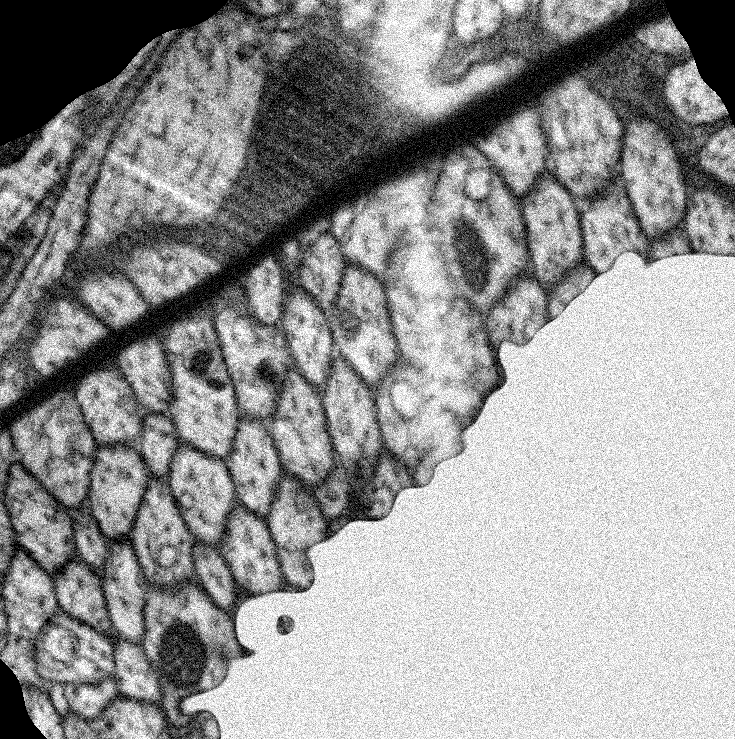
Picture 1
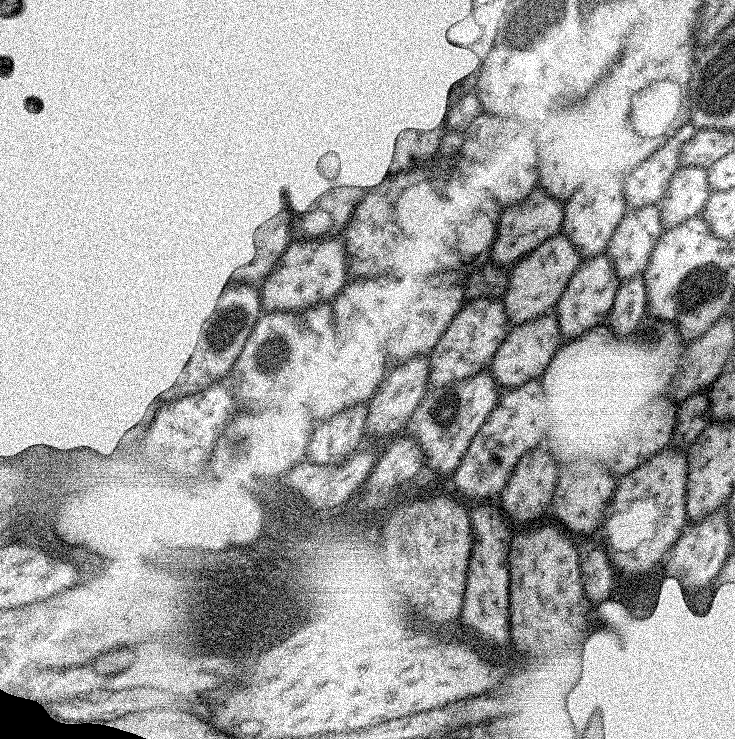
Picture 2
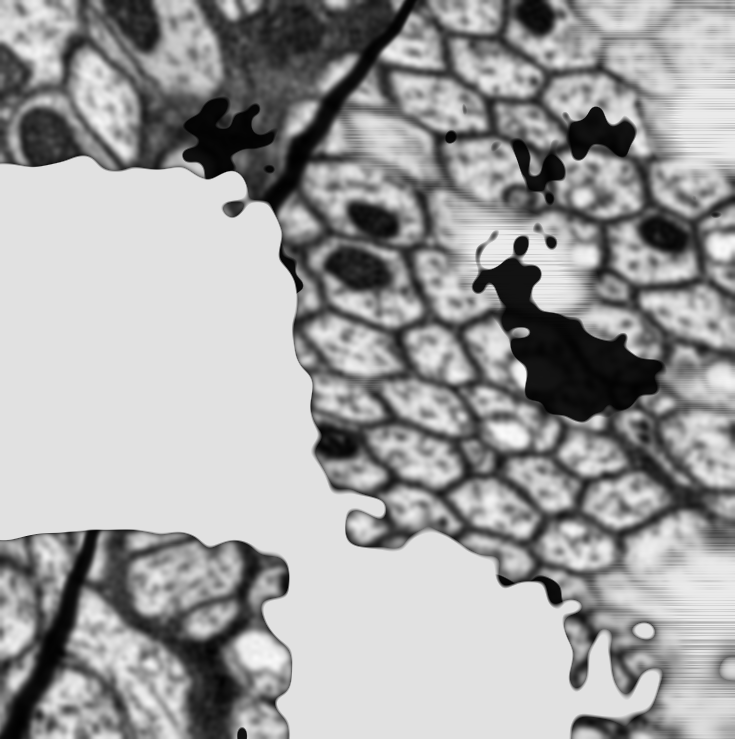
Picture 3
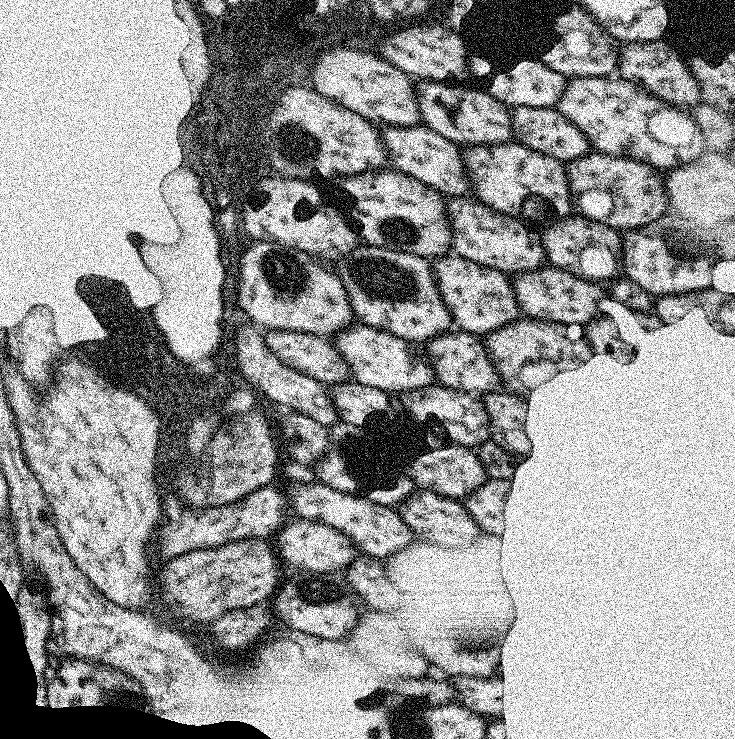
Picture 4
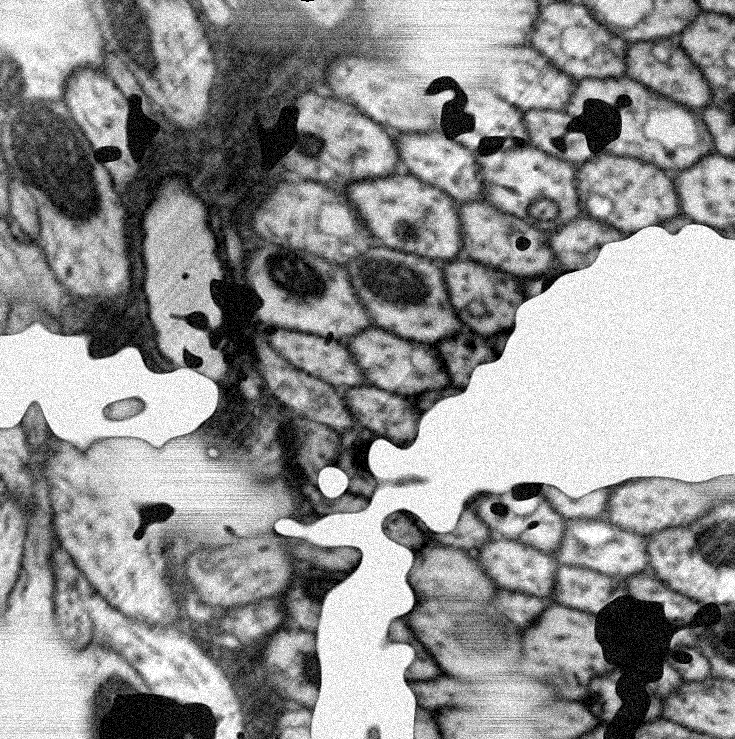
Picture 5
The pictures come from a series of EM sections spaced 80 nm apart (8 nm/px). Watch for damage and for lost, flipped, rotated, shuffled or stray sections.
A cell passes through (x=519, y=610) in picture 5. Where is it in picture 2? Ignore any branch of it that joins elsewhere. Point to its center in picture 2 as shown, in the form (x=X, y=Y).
(x=630, y=306)

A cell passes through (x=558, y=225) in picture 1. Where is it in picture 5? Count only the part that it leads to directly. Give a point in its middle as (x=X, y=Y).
(x=432, y=158)

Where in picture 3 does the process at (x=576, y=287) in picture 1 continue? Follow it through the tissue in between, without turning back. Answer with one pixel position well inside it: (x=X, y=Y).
(x=484, y=168)

